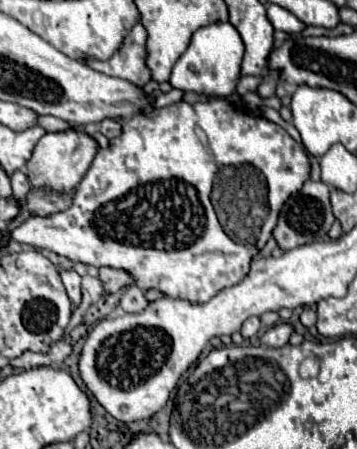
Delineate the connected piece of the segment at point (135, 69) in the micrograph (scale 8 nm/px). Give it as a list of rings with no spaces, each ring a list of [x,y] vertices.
[[[136,23],[126,33],[120,49],[110,59],[100,61],[100,59],[88,57],[82,63],[92,67],[94,71],[100,71],[100,73],[106,73],[110,77],[130,81],[132,85],[140,87],[140,85],[150,81],[150,71],[144,65],[144,55],[146,55],[144,43],[146,43],[146,29],[140,23]]]

